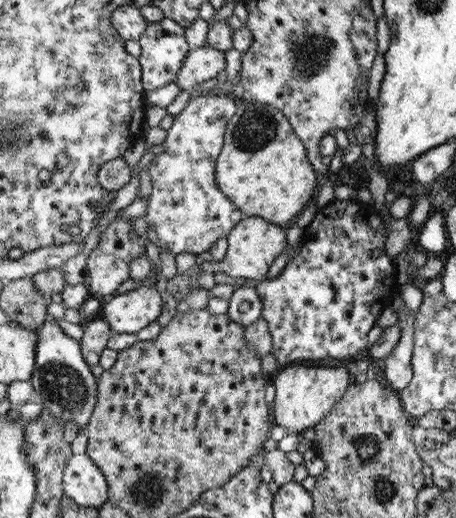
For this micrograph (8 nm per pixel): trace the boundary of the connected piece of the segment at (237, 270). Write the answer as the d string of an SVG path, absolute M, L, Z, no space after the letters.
M244 217L236 227L227 235L227 252L220 260L218 267L222 273L230 277L243 277L244 279L262 280L268 273L274 257L286 247L286 233L279 225L272 225L261 217Z

